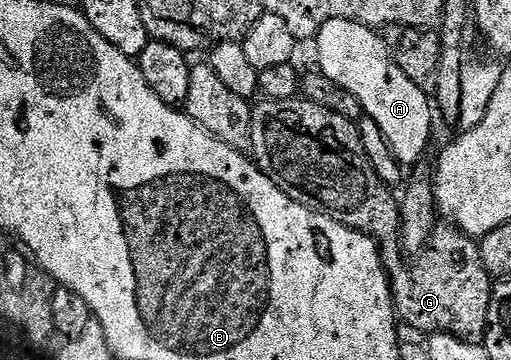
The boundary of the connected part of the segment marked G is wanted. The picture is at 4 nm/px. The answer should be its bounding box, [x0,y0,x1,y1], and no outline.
[391,227,491,343]

